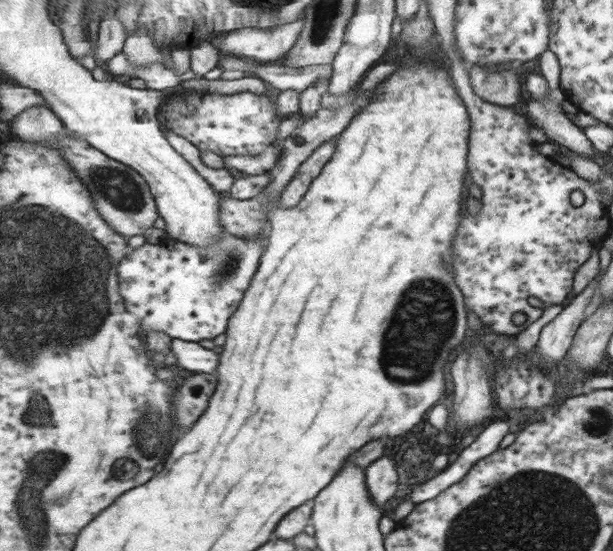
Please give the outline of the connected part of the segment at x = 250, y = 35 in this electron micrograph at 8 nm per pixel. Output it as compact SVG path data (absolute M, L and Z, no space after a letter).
M304 18L293 23L262 29L254 26L224 33L221 54L249 57L249 60L281 60L293 48L304 27Z

